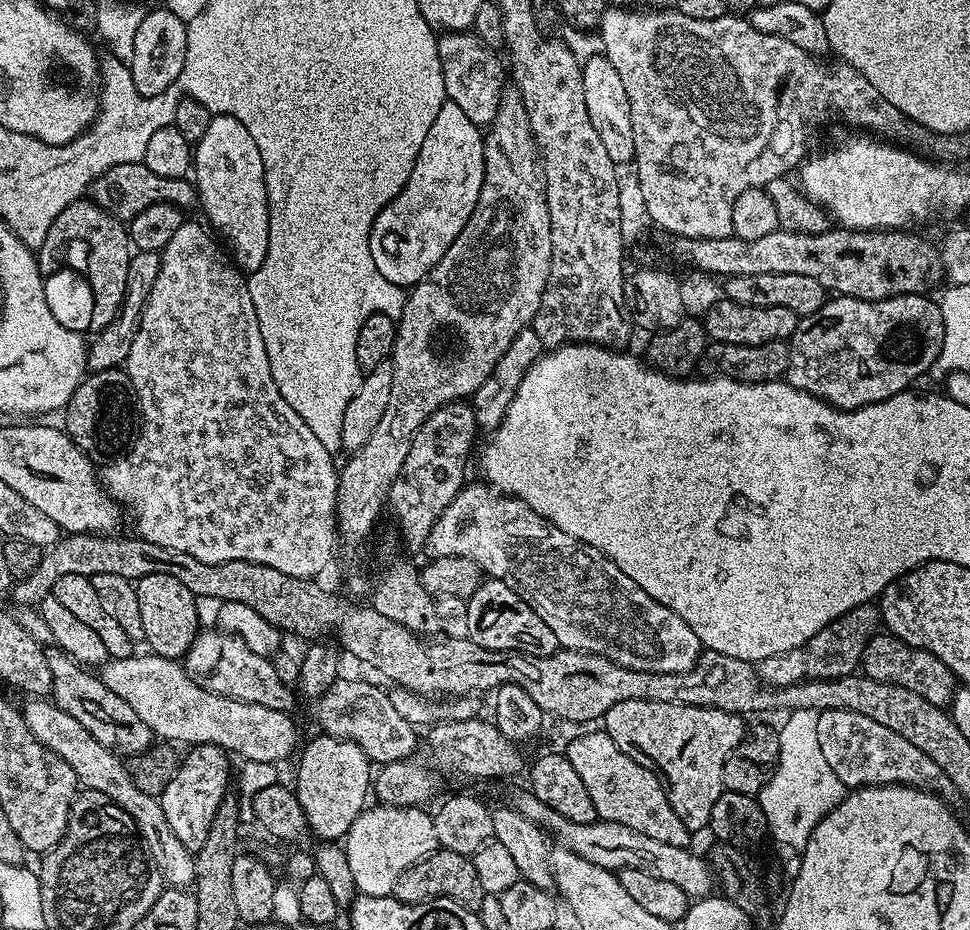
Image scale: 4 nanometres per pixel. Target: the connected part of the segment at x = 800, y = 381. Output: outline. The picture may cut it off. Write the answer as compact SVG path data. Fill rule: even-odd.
M924 294L915 296L891 296L885 300L863 300L853 296L833 295L825 299L824 305L814 314L801 316L796 321L796 332L788 341L790 350L790 362L788 363L787 381L790 386L802 390L806 394L818 397L819 400L825 400L834 408L842 408L846 412L852 412L856 408L865 408L867 404L877 404L883 400L889 400L899 392L907 392L913 387L912 384L919 376L924 376L931 370L940 359L940 347L944 341L944 327L942 326L942 314L940 313L939 303L928 301L929 297Z

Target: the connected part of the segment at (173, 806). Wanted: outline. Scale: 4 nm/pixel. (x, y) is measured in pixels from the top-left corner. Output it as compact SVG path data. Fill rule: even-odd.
M198 744L191 747L183 757L166 790L158 798L166 815L168 828L187 849L200 849L210 830L218 806L226 798L228 790L229 753L216 744Z

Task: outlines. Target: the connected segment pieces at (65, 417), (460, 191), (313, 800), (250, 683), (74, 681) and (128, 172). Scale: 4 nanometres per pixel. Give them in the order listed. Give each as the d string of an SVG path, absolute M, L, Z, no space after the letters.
M123 367L92 372L74 390L62 412L62 428L93 462L115 462L132 449L142 417L132 379Z
M446 102L442 110L438 110L438 118L434 118L430 130L426 130L426 138L422 138L422 150L418 150L418 158L414 162L414 170L410 170L406 186L380 211L372 227L370 254L374 258L374 266L378 266L378 274L404 286L414 286L424 279L442 254L450 250L450 242L462 234L483 185L484 136L481 129L470 122L458 106Z
M319 735L305 746L304 753L303 748L299 753L300 765L296 768L294 791L306 814L311 835L321 836L324 842L336 842L347 837L350 826L369 803L374 768L367 754L353 740Z
M201 631L182 658L182 667L189 678L198 682L198 686L217 692L219 696L229 696L258 706L270 706L270 710L287 713L291 713L296 704L297 693L278 678L272 669L271 659L262 654L254 654L246 642L231 636L229 632Z
M52 646L47 649L48 665L52 675L52 695L56 707L60 708L70 718L75 718L77 722L82 722L90 734L102 746L106 746L111 752L115 752L121 758L131 758L140 752L145 752L154 743L154 734L134 710L130 710L127 702L122 702L110 686L101 682L99 675L95 671L89 670L82 664L77 664L65 652Z
M143 162L139 164L119 164L106 170L90 186L90 199L106 214L110 214L118 221L130 222L138 214L142 214L155 204L173 204L181 210L196 208L198 197L196 185L191 179L175 180L162 178L162 174L154 174Z

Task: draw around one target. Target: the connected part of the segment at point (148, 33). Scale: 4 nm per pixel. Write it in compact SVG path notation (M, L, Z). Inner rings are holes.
M167 6L156 8L153 12L145 11L141 15L140 25L134 34L134 54L130 61L135 95L143 98L162 94L170 85L175 84L186 62L187 33L188 25L183 15Z

